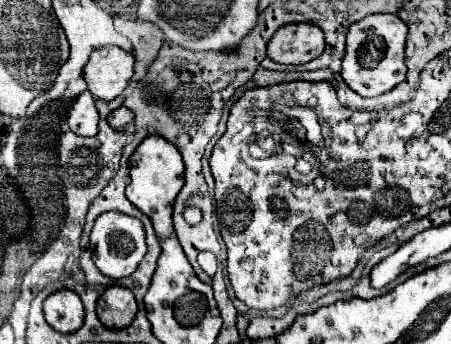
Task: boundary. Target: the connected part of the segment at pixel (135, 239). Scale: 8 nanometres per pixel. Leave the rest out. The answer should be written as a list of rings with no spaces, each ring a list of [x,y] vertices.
[[[118,211],[102,213],[92,227],[90,249],[92,249],[94,265],[104,275],[108,275],[112,279],[132,275],[146,255],[146,237],[144,237],[142,223],[136,217],[130,217],[130,215],[124,215],[124,213],[118,213]]]

